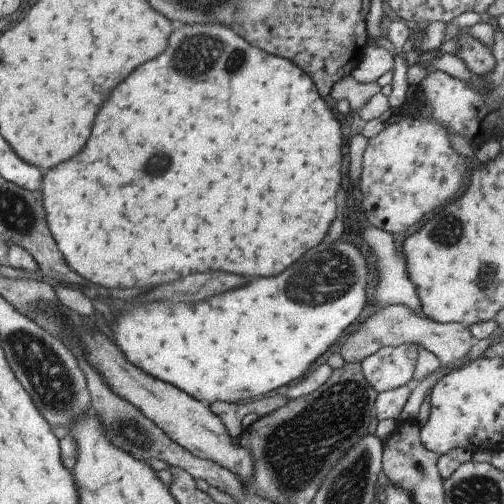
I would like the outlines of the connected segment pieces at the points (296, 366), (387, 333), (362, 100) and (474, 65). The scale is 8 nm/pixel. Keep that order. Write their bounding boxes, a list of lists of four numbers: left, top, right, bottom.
[[112,238,368,405],[338,304,476,365],[330,76,381,112],[453,34,496,75]]

